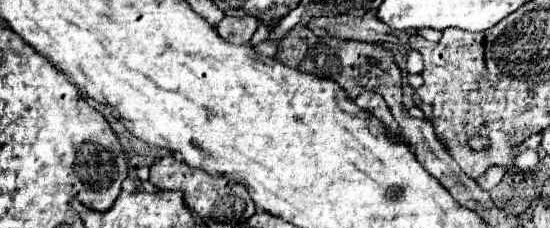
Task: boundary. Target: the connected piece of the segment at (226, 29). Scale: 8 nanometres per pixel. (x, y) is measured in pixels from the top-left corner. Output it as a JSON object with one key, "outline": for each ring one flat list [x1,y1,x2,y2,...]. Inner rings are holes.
{"outline":[[244,16,244,18,224,18,218,24,218,34,230,42,230,44,248,44,252,34,256,32,258,22,252,20,252,16]]}

